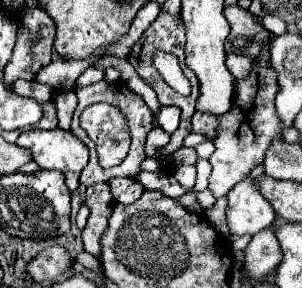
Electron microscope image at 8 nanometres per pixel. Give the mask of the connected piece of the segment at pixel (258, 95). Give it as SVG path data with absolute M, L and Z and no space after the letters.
M254 64L250 76L236 84L234 104L226 112L226 116L220 118L222 128L218 130L218 138L214 140L216 152L208 158L208 162L212 164L210 190L216 198L226 196L238 182L246 180L248 172L252 172L252 168L264 160L270 142L274 138L282 138L280 122L274 108L274 96L276 72L272 68L260 68Z

